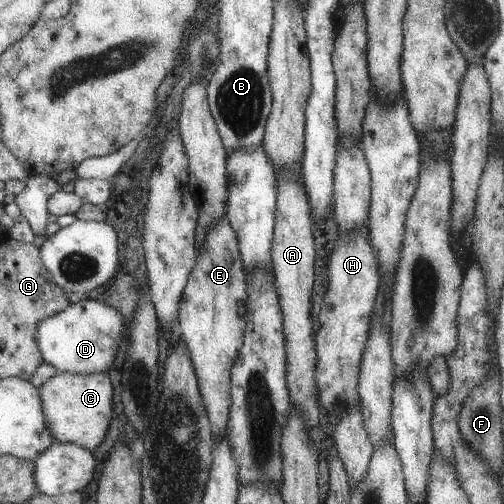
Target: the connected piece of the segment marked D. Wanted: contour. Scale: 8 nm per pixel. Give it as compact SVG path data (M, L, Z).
M82 298L75 304L69 304L62 312L41 320L35 330L35 342L42 362L55 368L56 373L111 373L113 362L121 360L125 328L126 322L117 310L101 301Z

